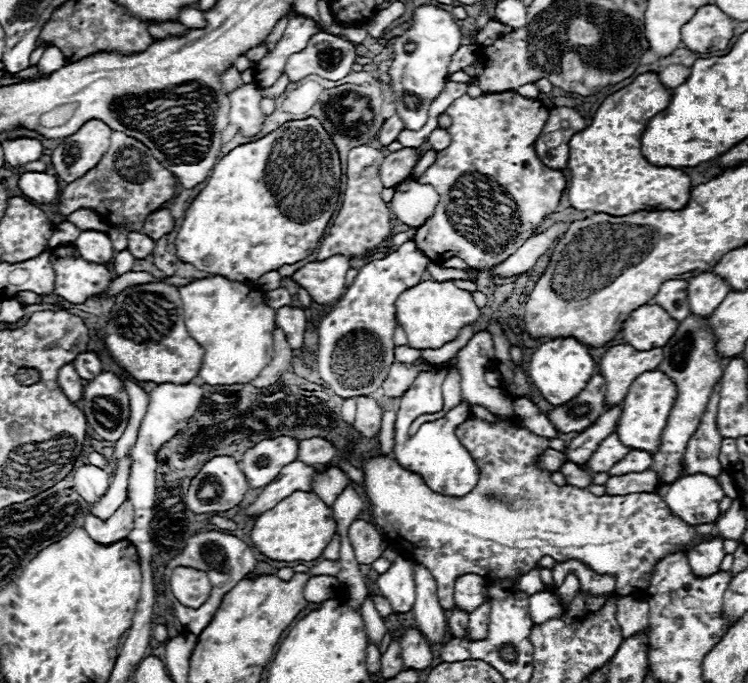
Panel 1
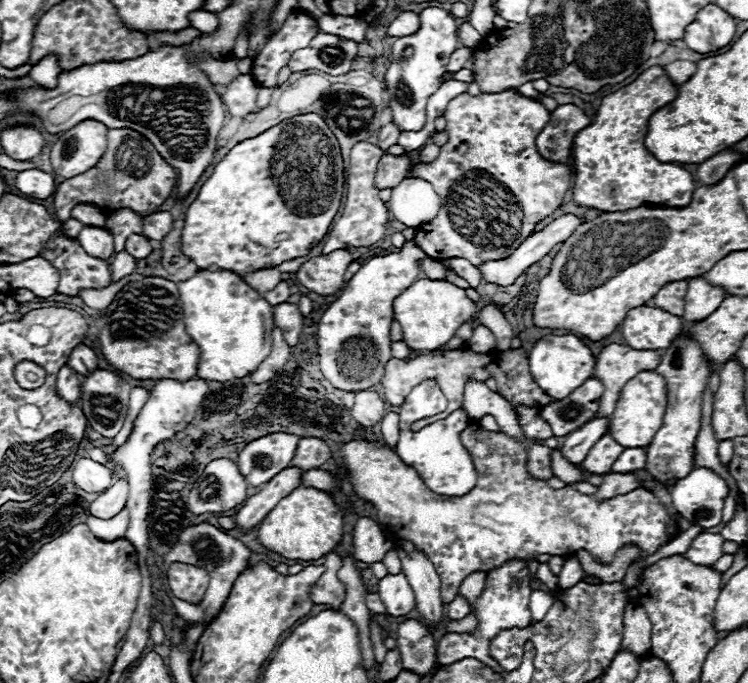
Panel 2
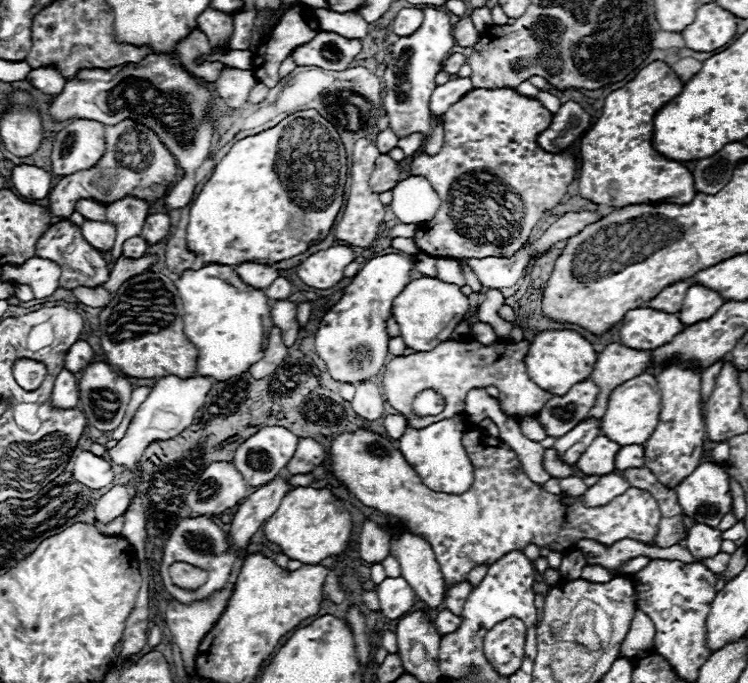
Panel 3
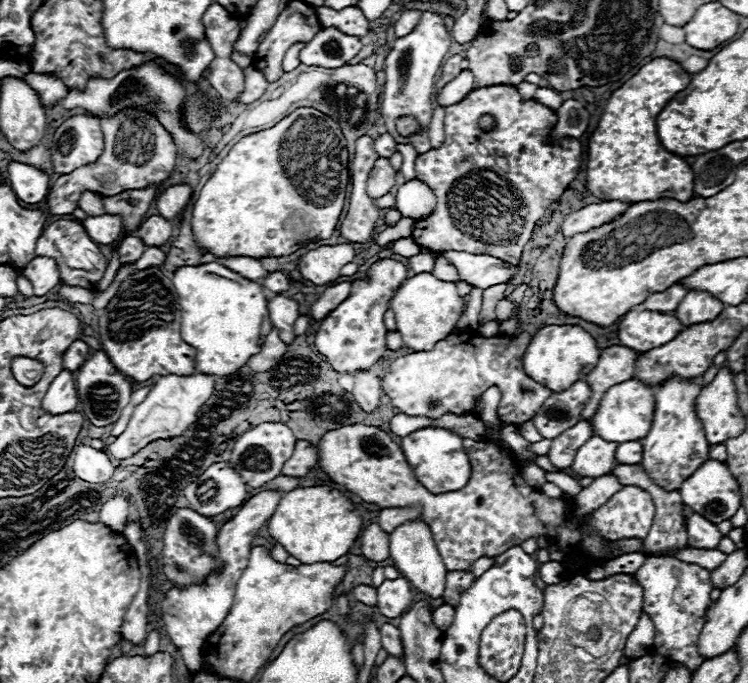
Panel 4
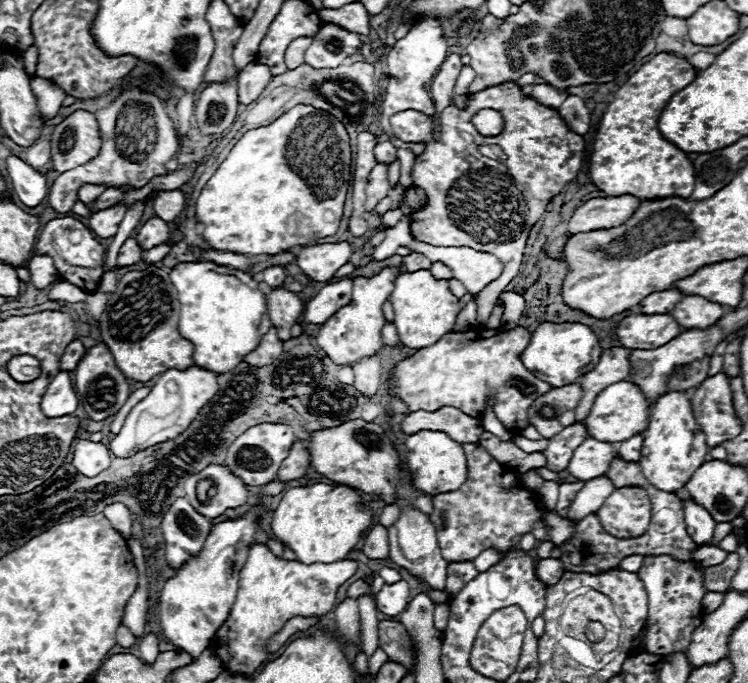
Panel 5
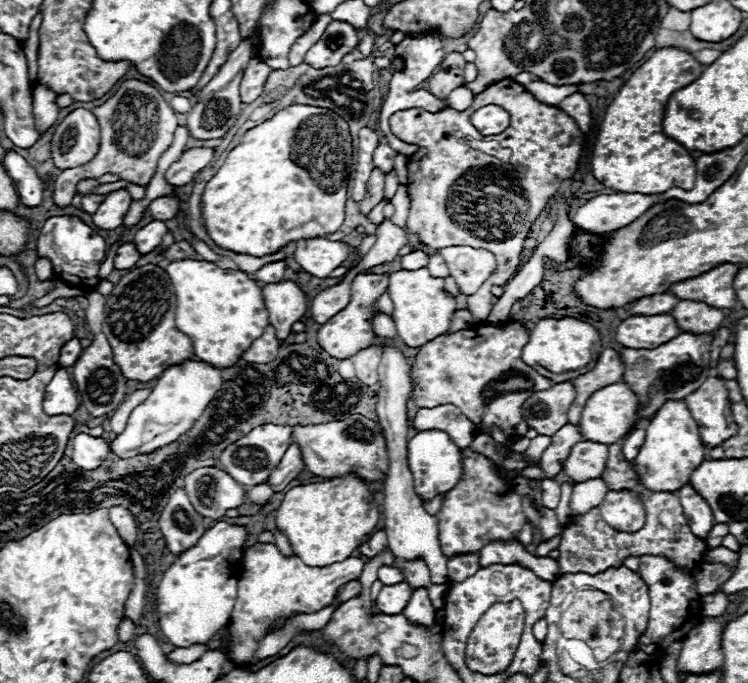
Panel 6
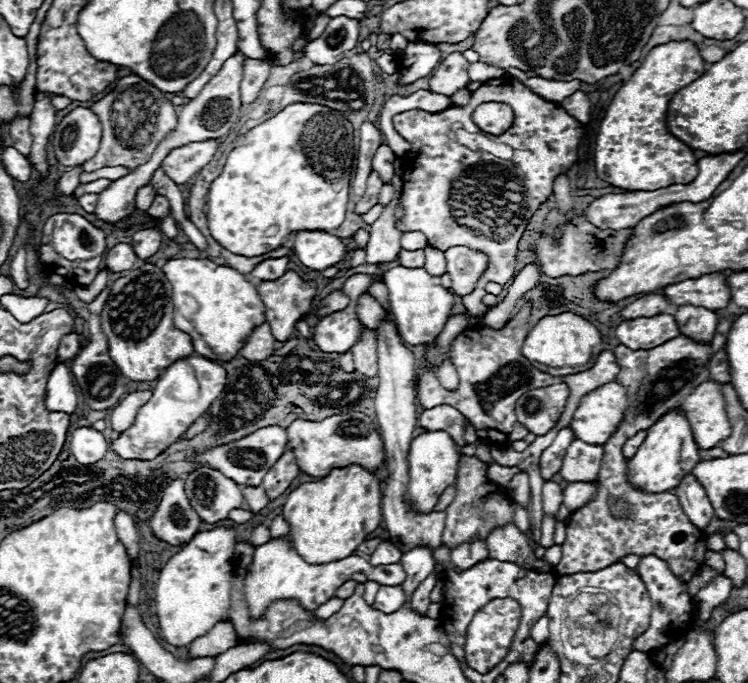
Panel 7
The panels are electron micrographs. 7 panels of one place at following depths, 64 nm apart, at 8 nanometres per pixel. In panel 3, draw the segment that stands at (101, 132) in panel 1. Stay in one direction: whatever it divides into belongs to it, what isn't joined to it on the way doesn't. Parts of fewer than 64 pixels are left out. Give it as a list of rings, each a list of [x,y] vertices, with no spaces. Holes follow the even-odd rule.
[[[86,118],[72,120],[54,138],[50,156],[52,172],[68,176],[78,170],[86,170],[102,158],[104,150],[104,124]]]

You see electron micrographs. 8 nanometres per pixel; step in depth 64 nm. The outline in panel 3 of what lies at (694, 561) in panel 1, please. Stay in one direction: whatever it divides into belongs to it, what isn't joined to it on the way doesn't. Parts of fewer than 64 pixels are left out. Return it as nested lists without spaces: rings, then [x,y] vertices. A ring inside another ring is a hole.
[[[700,522],[692,524],[692,528],[688,530],[686,540],[684,540],[684,546],[696,558],[716,556],[720,552],[720,544],[722,544],[722,532],[708,524],[700,524]]]

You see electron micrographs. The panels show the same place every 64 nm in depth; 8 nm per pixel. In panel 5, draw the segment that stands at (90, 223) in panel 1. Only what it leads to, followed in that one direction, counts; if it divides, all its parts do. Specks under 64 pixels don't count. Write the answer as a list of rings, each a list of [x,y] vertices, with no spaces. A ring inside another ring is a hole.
[[[84,184],[84,186],[78,190],[78,198],[80,198],[84,204],[88,204],[88,202],[96,200],[104,190],[106,190],[104,184],[102,184],[102,186],[96,186],[96,184]]]

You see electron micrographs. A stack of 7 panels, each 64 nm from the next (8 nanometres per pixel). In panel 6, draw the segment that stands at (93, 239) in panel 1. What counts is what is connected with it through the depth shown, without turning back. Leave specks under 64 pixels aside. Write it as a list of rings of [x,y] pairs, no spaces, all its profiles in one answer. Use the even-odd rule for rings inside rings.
[[[124,188],[114,190],[114,192],[106,194],[106,200],[92,214],[92,222],[96,224],[96,228],[114,230],[124,222],[124,216],[130,210],[130,204],[132,204],[132,198],[130,198],[128,190],[124,190]]]

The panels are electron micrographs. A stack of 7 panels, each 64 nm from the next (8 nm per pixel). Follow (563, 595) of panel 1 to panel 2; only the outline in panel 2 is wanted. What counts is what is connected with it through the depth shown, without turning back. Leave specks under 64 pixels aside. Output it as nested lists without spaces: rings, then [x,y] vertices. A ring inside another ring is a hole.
[[[576,554],[568,556],[568,558],[566,558],[566,562],[564,562],[562,572],[558,574],[560,588],[562,588],[562,590],[566,590],[566,588],[570,588],[570,586],[578,584],[578,582],[582,580],[582,574],[584,574],[584,572],[582,572],[582,564],[580,564],[580,560],[576,558]]]

